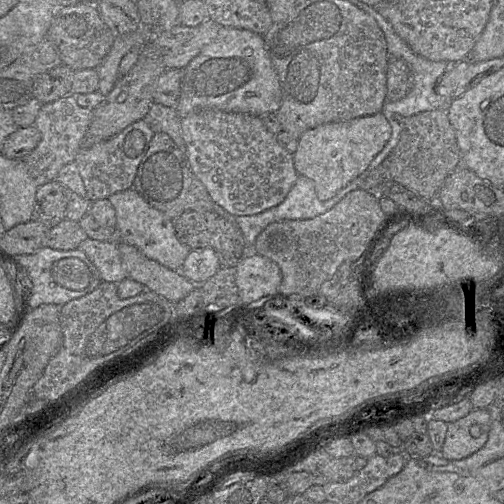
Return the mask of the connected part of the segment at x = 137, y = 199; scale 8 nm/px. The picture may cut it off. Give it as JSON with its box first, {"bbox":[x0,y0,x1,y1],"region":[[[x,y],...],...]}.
{"bbox":[108,188,191,270],"region":[[[133,188],[117,192],[108,199],[116,212],[116,230],[120,240],[171,270],[181,270],[191,248],[178,240],[172,219],[148,204]]]}

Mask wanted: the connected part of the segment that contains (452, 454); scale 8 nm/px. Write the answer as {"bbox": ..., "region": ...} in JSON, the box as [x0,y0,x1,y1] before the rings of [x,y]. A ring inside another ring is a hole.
{"bbox":[440,408,492,460],"region":[[[490,408],[473,409],[464,417],[448,423],[447,432],[440,455],[448,460],[460,460],[478,451],[487,441],[492,421]]]}

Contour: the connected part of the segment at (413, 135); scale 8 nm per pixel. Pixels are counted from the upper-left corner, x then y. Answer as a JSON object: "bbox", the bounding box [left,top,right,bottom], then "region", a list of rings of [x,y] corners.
{"bbox":[390,110,462,200],"region":[[[446,110],[424,111],[408,118],[395,114],[402,131],[396,147],[390,153],[390,180],[395,181],[423,199],[436,200],[445,179],[462,166],[461,151],[455,130]]]}

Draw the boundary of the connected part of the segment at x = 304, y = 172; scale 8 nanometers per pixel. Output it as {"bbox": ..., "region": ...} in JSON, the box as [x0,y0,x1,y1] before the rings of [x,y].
{"bbox":[293,112,391,200],"region":[[[382,112],[322,124],[306,130],[300,136],[297,150],[293,154],[294,167],[298,175],[313,181],[319,200],[329,200],[367,169],[391,133],[391,125]]]}

